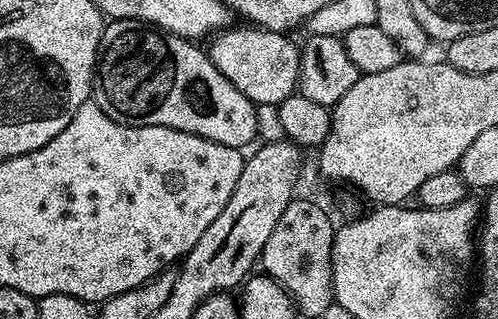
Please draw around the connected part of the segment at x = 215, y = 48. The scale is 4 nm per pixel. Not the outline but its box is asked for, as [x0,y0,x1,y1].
[208,24,300,106]

